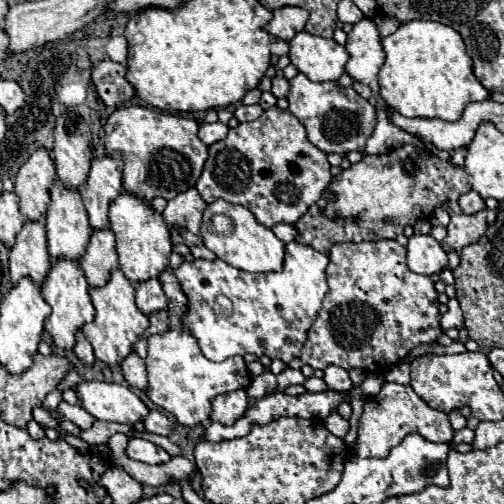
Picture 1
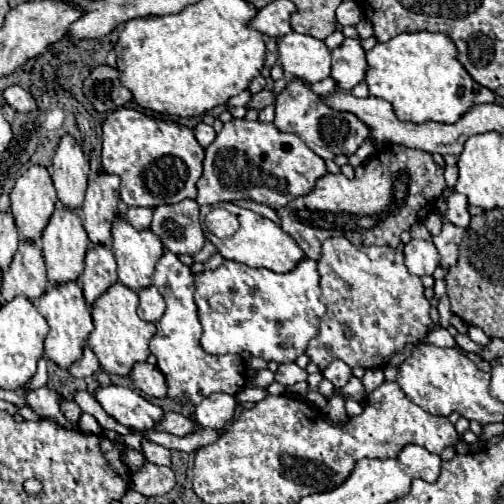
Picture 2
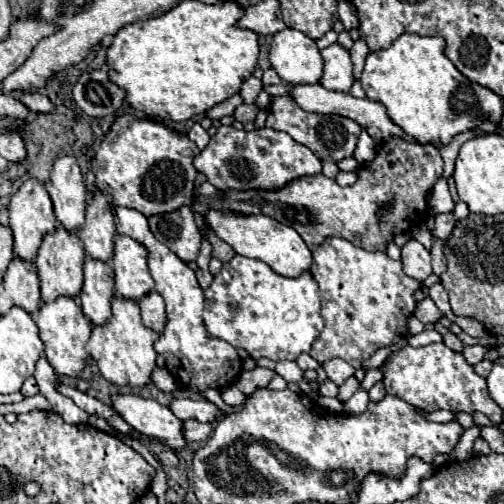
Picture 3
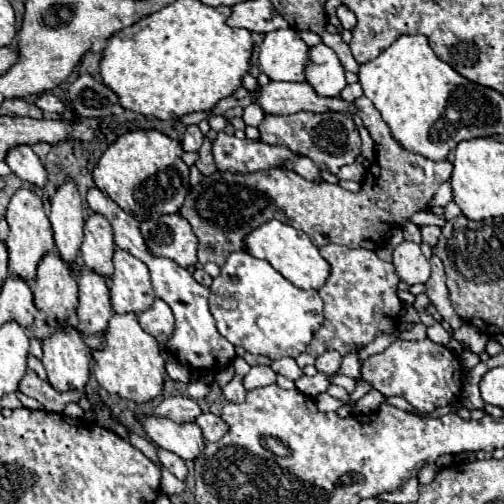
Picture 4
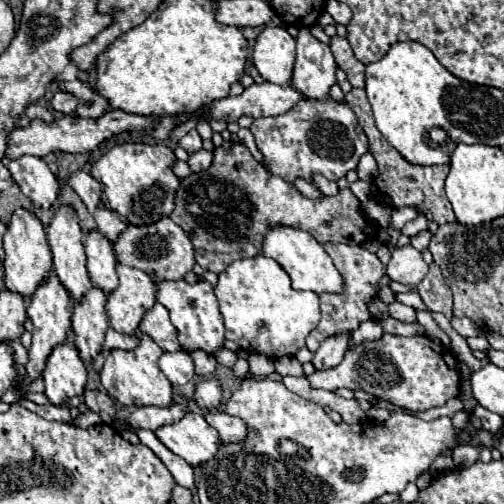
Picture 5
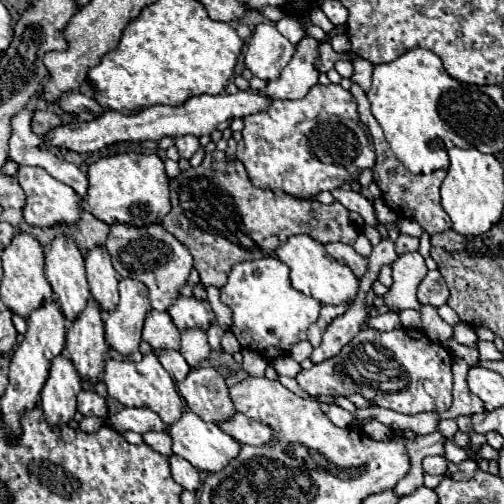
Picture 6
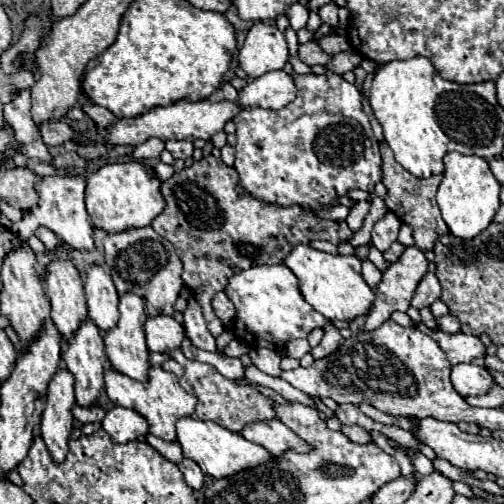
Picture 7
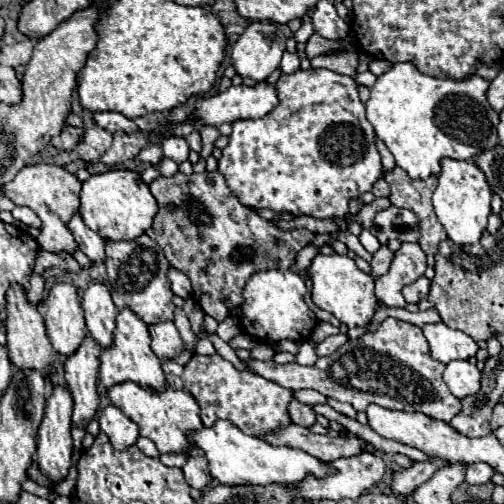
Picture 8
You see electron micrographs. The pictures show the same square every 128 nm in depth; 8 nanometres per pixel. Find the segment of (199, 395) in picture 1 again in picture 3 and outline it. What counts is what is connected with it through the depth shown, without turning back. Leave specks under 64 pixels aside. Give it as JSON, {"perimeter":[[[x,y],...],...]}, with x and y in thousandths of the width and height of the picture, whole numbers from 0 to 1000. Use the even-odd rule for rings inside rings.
{"perimeter":[[[230,413],[230,460],[262,468],[266,476],[278,476],[294,492],[294,528],[302,540],[302,552],[310,560],[313,583],[321,583],[329,599],[329,647],[317,663],[313,679],[306,683],[306,694],[325,706],[329,730],[341,738],[341,746],[381,782],[409,778],[417,770],[444,774],[468,758],[468,750],[480,738],[480,714],[468,698],[468,690],[444,675],[417,671],[405,639],[405,579],[389,556],[385,536],[373,532],[369,520],[361,520],[333,488],[317,484],[306,464],[294,452],[294,433],[282,421],[270,421],[262,413]]]}

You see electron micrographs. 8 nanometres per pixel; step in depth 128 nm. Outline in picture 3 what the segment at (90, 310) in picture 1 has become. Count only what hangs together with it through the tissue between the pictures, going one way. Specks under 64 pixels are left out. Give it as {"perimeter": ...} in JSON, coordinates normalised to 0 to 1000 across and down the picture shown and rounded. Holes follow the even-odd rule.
{"perimeter":[[[123,587],[123,591],[111,591],[107,599],[91,599],[63,631],[71,635],[79,651],[79,671],[87,675],[87,687],[91,687],[87,690],[91,714],[99,718],[107,738],[127,742],[127,746],[159,746],[163,730],[171,726],[171,710],[175,710],[171,679],[179,671],[183,643],[163,623],[163,611],[151,599],[151,591]]]}

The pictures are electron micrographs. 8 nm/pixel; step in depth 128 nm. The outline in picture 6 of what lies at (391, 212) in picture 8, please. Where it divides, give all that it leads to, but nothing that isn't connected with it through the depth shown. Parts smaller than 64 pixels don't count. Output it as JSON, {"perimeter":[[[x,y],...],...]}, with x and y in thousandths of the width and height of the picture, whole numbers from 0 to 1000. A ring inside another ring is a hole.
{"perimeter":[[[667,373],[667,377],[659,377],[659,389],[663,389],[675,405],[683,405],[690,417],[718,425],[718,433],[726,437],[726,444],[746,448],[746,452],[754,456],[758,472],[770,472],[766,452],[762,452],[762,448],[746,437],[746,429],[742,429],[742,413],[738,413],[734,397],[718,393],[718,389],[714,389],[710,381],[702,381],[702,377],[694,377],[694,381],[690,381],[690,377],[683,377],[683,373]]]}

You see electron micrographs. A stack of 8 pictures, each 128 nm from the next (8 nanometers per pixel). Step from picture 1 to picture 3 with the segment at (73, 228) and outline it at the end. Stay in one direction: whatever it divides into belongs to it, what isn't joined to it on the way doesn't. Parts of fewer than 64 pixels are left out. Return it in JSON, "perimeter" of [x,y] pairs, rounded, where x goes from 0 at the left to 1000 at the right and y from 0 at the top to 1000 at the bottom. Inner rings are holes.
{"perimeter":[[[115,448],[107,460],[95,460],[83,476],[83,488],[67,512],[67,528],[79,548],[79,579],[87,599],[103,599],[115,587],[151,587],[163,575],[163,524],[167,524],[167,484],[151,460],[139,460]]]}

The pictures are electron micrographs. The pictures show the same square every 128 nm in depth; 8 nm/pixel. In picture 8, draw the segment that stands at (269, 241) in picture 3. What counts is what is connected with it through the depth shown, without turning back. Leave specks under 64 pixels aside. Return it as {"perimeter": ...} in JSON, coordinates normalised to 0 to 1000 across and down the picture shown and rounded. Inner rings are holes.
{"perimeter":[[[627,504],[619,524],[603,540],[619,556],[619,595],[631,611],[663,623],[679,643],[726,647],[750,611],[750,595],[742,587],[742,552],[710,536],[706,520],[679,504]]]}

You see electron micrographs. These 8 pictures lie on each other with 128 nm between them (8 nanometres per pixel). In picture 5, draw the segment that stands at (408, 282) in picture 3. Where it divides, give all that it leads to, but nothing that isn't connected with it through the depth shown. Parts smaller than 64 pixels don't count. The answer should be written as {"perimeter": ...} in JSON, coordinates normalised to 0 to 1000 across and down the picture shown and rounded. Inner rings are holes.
{"perimeter":[[[647,480],[643,496],[651,500],[651,508],[663,516],[663,528],[671,532],[671,540],[683,552],[683,575],[675,583],[635,583],[635,615],[639,615],[639,635],[627,647],[627,655],[615,659],[607,687],[615,698],[627,698],[631,687],[655,671],[655,667],[671,667],[671,663],[694,663],[702,659],[718,639],[726,635],[742,635],[742,627],[730,615],[730,603],[750,587],[750,560],[754,552],[766,544],[766,528],[750,516],[750,508],[742,500],[730,500],[718,488],[687,488],[687,484],[659,484]]]}

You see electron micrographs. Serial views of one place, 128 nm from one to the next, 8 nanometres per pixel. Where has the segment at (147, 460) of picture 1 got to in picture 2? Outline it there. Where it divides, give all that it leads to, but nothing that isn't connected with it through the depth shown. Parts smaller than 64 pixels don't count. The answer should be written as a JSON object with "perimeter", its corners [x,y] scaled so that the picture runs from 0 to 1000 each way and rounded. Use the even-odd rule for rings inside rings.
{"perimeter":[[[282,873],[282,893],[286,909],[310,925],[337,925],[337,893],[317,885],[317,881],[306,881],[306,877],[294,877],[294,873]]]}

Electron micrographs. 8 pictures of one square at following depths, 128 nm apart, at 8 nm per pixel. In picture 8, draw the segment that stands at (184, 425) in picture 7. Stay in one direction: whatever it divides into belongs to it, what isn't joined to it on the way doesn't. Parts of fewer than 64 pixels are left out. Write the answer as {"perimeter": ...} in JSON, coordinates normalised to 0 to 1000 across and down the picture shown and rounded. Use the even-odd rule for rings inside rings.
{"perimeter":[[[433,833],[425,845],[393,849],[369,857],[369,869],[381,885],[393,885],[409,913],[421,948],[429,948],[437,960],[591,960],[603,952],[603,944],[623,940],[623,944],[647,944],[651,925],[623,905],[611,905],[607,897],[583,893],[583,889],[548,889],[536,885],[532,877],[492,865],[476,857],[456,833]]]}

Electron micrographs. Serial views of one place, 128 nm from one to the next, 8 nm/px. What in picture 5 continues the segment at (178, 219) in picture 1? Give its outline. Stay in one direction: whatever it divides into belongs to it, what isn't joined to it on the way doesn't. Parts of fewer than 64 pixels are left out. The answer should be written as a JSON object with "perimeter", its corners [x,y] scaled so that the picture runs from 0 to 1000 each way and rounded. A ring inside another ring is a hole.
{"perimeter":[[[333,429],[317,433],[313,440],[306,440],[298,448],[254,448],[250,460],[238,468],[238,476],[226,480],[226,500],[230,500],[234,520],[294,540],[294,548],[306,560],[361,556],[369,548],[369,540],[377,540],[385,528],[385,488],[377,480],[377,472]]]}

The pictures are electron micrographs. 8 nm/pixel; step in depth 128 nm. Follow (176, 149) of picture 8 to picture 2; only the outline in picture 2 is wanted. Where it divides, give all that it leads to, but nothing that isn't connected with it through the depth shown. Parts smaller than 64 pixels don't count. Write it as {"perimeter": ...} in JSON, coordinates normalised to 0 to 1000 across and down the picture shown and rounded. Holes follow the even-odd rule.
{"perimeter":[[[397,242],[389,254],[385,254],[385,270],[389,270],[389,278],[397,282],[397,290],[413,290],[425,274],[429,274],[429,262],[425,262],[425,254],[421,250],[413,250],[413,246],[405,246],[405,242]]]}

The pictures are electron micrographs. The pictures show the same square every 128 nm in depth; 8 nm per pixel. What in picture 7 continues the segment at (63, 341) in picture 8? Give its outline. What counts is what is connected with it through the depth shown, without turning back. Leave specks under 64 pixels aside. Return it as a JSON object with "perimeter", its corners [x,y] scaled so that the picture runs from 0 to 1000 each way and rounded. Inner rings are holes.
{"perimeter":[[[103,516],[87,567],[103,599],[103,635],[123,671],[135,675],[175,627],[167,556],[143,516]]]}

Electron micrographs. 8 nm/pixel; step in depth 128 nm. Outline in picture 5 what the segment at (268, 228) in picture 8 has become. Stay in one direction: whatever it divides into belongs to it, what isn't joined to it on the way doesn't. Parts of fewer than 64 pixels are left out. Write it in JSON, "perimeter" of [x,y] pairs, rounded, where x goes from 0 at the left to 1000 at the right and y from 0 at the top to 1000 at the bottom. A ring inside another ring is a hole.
{"perimeter":[[[476,282],[456,298],[429,294],[425,325],[413,337],[361,357],[349,385],[349,413],[337,433],[349,437],[349,444],[357,444],[377,468],[389,520],[405,536],[421,536],[429,544],[444,540],[460,516],[512,508],[524,460],[532,460],[532,444],[567,444],[607,456],[635,484],[675,480],[714,488],[750,472],[750,448],[718,425],[714,397],[694,373],[675,377],[667,389],[627,397],[607,393],[579,361],[516,329]],[[440,690],[440,694],[429,702],[429,714],[433,714],[433,722],[444,726],[444,730],[464,730],[472,706],[468,706],[468,698],[456,698],[456,694]]]}

